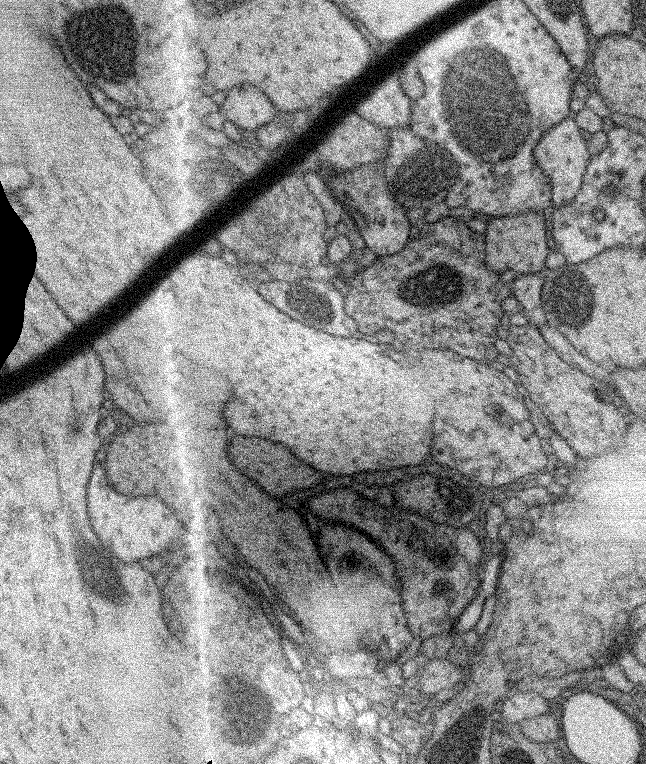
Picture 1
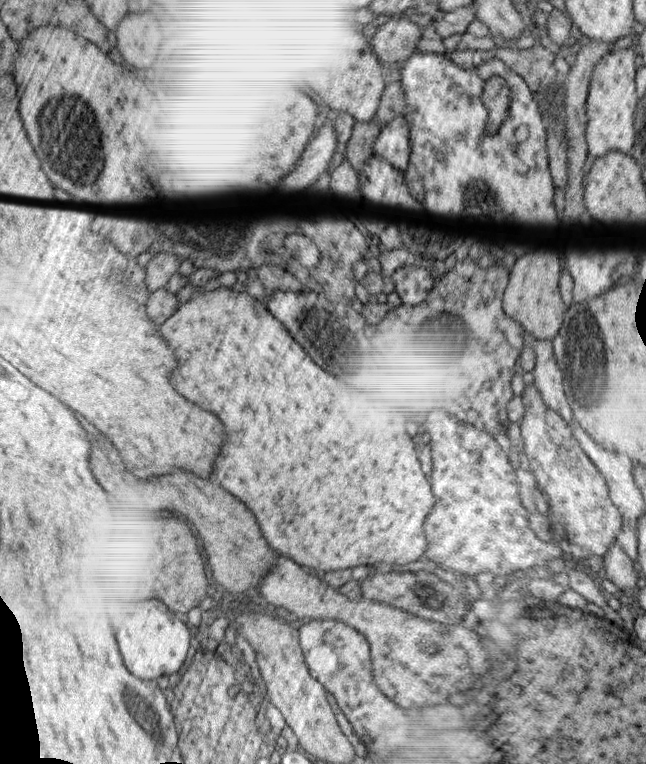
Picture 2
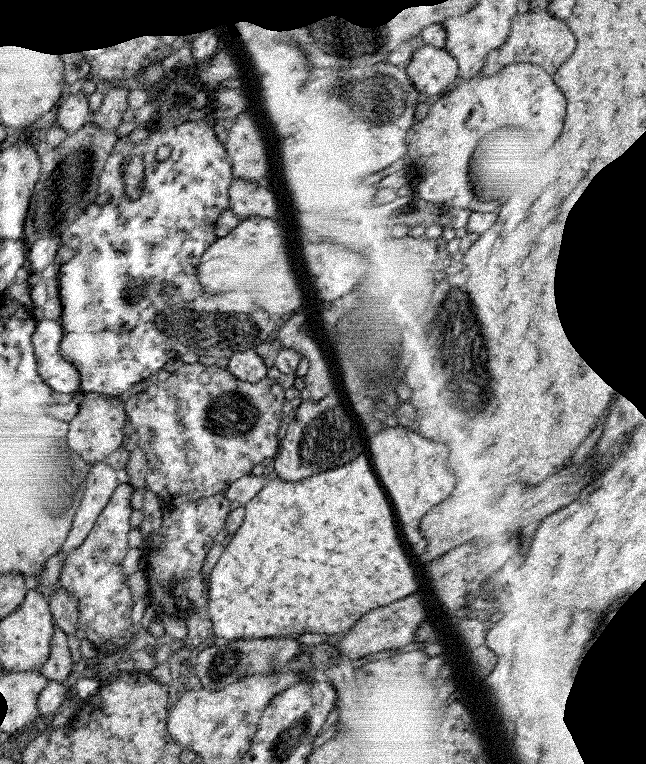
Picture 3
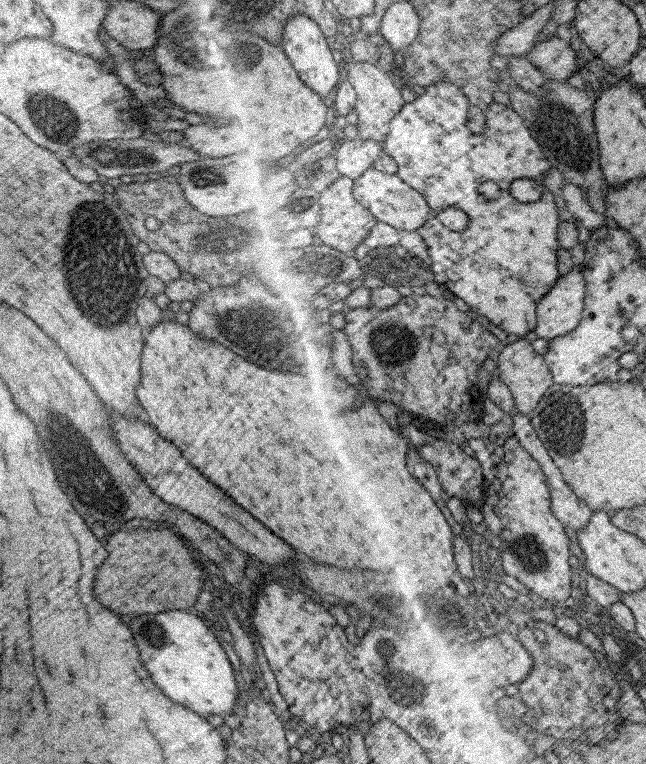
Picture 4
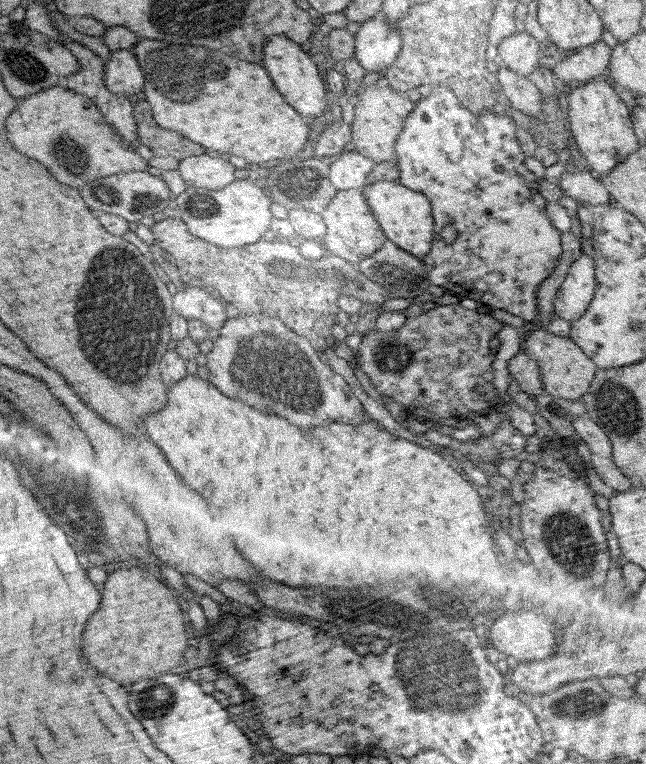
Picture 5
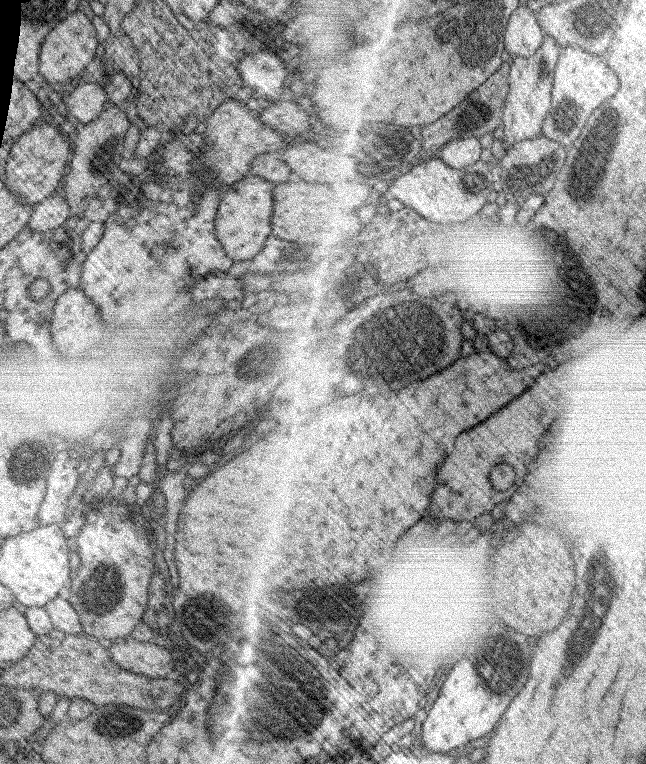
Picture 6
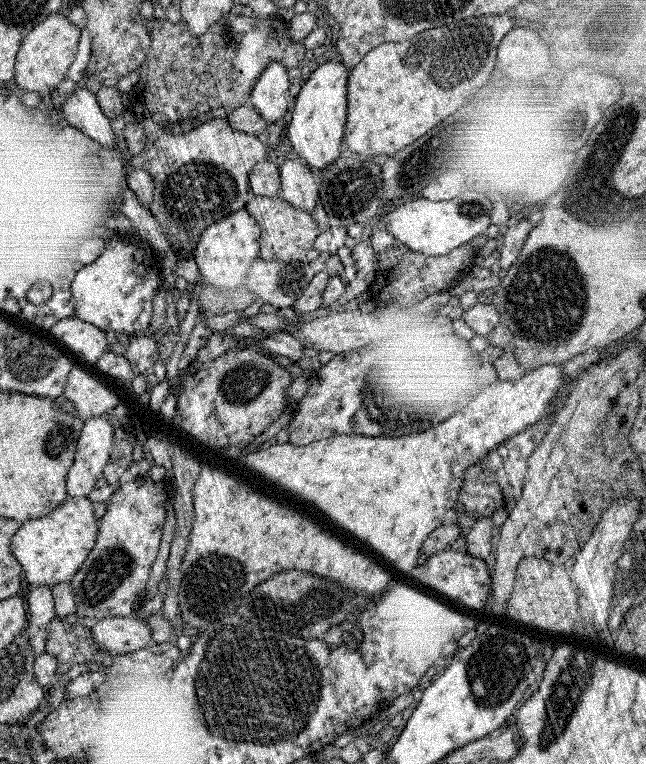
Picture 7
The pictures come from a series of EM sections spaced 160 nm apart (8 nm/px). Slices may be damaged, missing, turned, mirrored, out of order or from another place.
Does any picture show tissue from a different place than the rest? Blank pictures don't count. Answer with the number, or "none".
none

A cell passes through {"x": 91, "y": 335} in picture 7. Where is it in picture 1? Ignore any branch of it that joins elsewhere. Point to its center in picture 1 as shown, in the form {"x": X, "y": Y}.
{"x": 560, "y": 151}

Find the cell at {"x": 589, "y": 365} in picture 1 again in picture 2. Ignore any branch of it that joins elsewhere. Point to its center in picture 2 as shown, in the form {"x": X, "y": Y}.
{"x": 619, "y": 472}

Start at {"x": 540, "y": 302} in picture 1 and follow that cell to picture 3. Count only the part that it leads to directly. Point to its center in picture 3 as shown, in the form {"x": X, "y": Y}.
{"x": 101, "y": 480}

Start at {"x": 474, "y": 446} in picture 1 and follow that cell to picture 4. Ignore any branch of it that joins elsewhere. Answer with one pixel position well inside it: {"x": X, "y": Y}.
{"x": 459, "y": 475}

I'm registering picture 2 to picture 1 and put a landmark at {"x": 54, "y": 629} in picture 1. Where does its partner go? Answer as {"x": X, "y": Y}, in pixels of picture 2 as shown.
{"x": 79, "y": 727}

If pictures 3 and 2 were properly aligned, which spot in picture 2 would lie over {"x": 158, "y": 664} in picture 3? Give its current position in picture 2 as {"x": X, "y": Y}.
{"x": 514, "y": 595}

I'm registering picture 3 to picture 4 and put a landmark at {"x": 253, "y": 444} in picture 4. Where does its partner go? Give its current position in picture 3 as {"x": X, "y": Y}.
{"x": 378, "y": 541}

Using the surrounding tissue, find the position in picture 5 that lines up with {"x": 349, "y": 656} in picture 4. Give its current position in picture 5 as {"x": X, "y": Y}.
{"x": 370, "y": 669}

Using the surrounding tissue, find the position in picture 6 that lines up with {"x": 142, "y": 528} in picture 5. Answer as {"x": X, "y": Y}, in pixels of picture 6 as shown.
{"x": 508, "y": 485}

